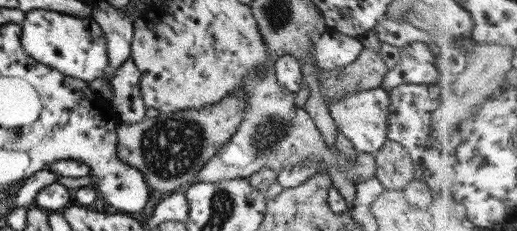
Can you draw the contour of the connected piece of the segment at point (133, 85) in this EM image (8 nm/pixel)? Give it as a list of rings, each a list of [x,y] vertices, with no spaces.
[[[131,56],[115,70],[110,81],[112,96],[108,100],[118,119],[134,124],[145,118],[145,104],[139,96],[139,72]]]

